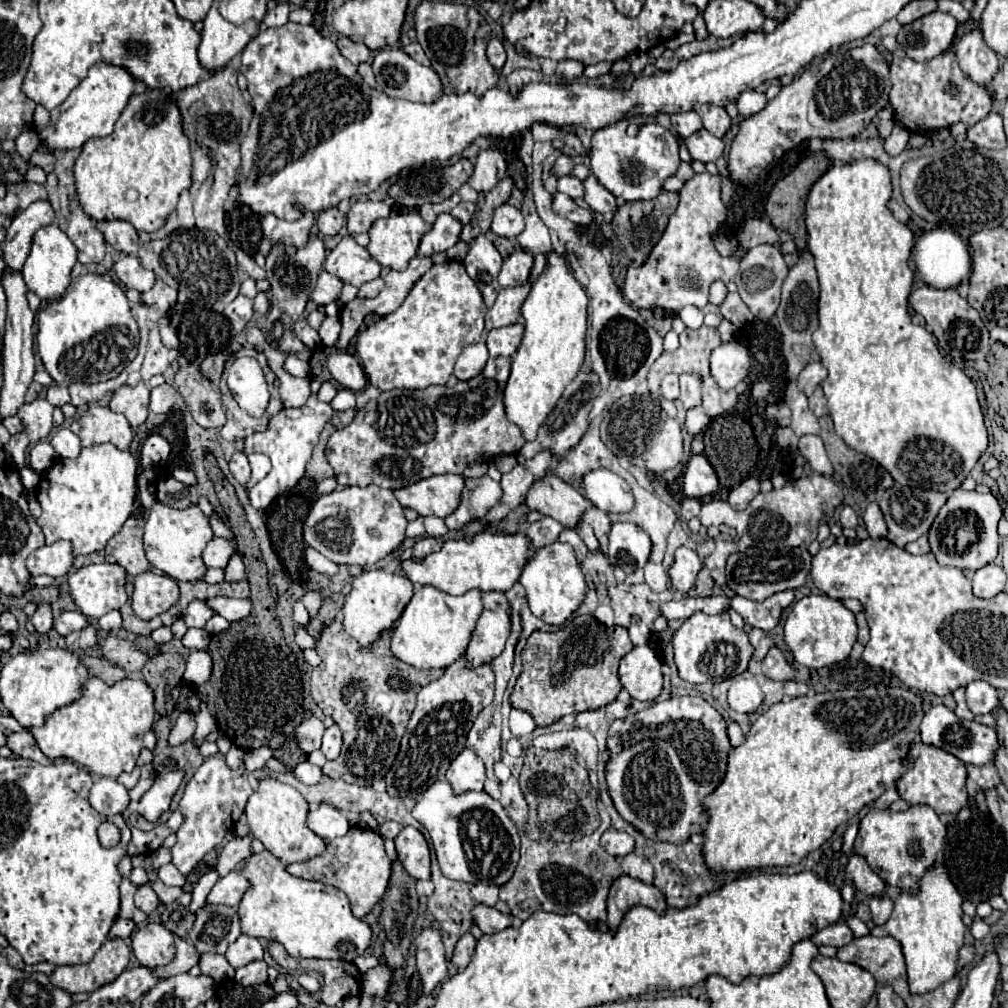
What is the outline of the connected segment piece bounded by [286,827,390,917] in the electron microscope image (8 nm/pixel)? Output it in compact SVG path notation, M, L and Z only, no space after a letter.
M350 827L344 837L332 839L322 855L314 857L310 863L288 865L286 871L300 879L320 881L338 887L348 895L354 917L364 917L386 893L390 877L390 859L384 851L384 839L380 837L380 833L366 827Z

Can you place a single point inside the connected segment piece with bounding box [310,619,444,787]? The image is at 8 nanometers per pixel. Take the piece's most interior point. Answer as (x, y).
(370, 694)

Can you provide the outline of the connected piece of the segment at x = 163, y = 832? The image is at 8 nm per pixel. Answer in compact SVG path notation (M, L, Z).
M172 811L170 819L166 823L156 825L152 831L140 831L140 829L130 827L132 838L128 846L127 855L134 857L134 855L150 855L150 853L154 853L170 833L178 831L180 823L182 823L182 813L180 811Z

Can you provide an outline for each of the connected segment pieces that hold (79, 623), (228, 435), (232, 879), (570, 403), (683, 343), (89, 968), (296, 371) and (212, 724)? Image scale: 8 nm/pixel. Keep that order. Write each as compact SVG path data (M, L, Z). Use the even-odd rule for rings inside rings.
M66 611L66 613L62 613L60 619L58 619L58 633L60 633L62 637L66 637L68 633L80 631L80 629L84 629L86 625L88 625L88 623L86 623L86 617L84 617L82 613L78 613L78 611Z
M222 383L222 403L224 403L224 409L226 409L226 425L220 429L222 437L226 441L242 441L246 439L248 435L252 433L258 433L258 431L266 431L268 427L268 419L254 419L250 415L246 415L244 411L240 411L238 403L232 399L230 391L224 387Z
M240 867L230 871L226 877L220 877L218 883L212 887L212 891L206 897L208 905L228 905L236 907L250 883L246 883L246 877L240 873Z
M580 371L580 373L576 375L576 379L566 387L566 391L564 391L564 395L560 397L558 405L554 407L554 411L548 415L548 419L546 419L544 425L540 427L538 437L536 437L534 441L526 443L526 445L518 451L518 455L516 455L518 461L522 463L522 461L526 461L526 459L532 459L534 453L544 451L544 449L550 449L558 459L562 459L564 453L566 453L568 449L572 449L572 447L582 439L582 435L586 433L586 429L588 429L588 415L590 415L590 409L592 409L592 401L598 397L598 393L600 393L600 379L598 379L598 375L596 375L594 371L588 371L588 373Z
M702 325L700 329L684 329L680 333L680 347L672 353L664 351L648 373L648 385L650 393L658 391L660 381L666 373L692 373L692 375L704 375L708 373L708 357L714 347L718 347L720 335L716 327Z
M108 939L88 965L56 967L50 983L68 993L92 993L112 983L130 963L130 949L122 939Z
M288 355L286 361L284 361L284 369L290 373L290 375L296 375L296 377L306 377L310 367L308 367L308 361L296 357L296 355Z
M200 703L200 713L196 715L196 723L198 723L198 727L196 727L196 731L194 731L192 741L194 741L194 745L200 747L200 745L204 743L204 737L206 737L210 731L216 729L216 721L214 721L214 717L208 713L208 709L206 709L204 703Z

